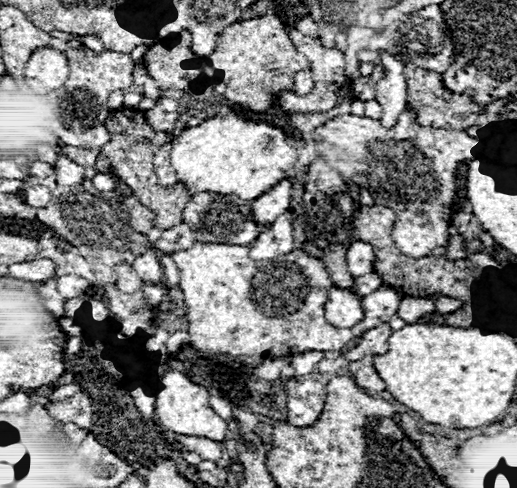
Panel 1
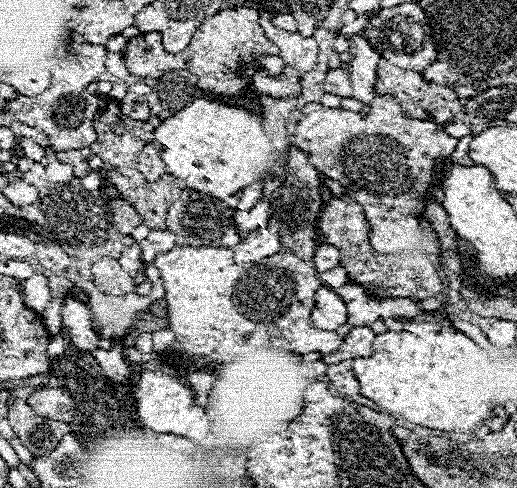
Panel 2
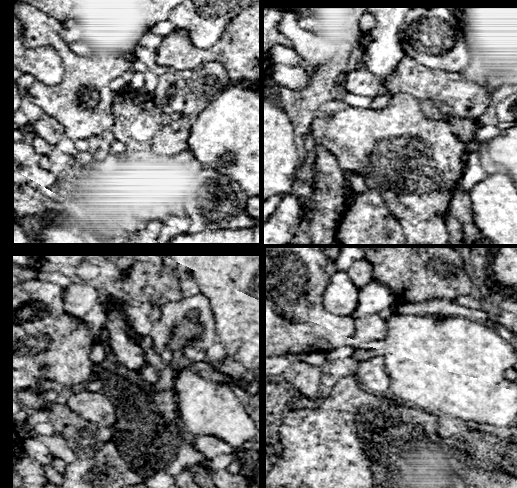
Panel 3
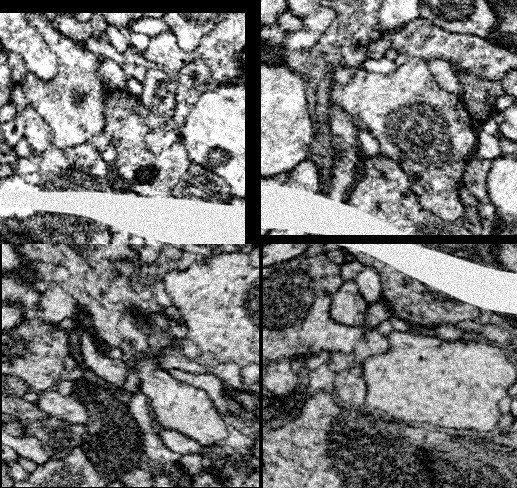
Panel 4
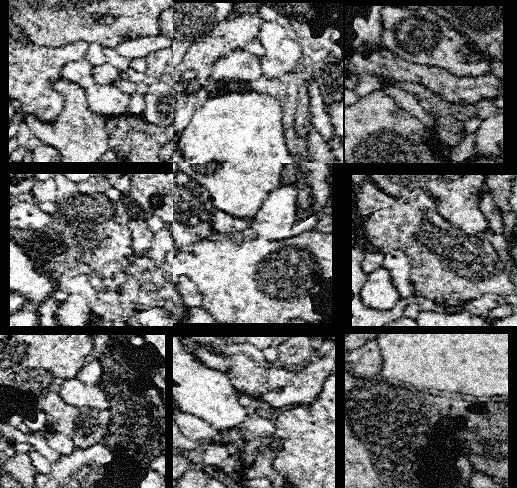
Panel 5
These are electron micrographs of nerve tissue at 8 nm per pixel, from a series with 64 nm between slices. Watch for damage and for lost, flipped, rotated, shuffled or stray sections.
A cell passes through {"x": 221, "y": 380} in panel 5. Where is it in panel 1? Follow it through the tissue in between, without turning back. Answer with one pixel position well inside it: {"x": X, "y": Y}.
{"x": 183, "y": 408}

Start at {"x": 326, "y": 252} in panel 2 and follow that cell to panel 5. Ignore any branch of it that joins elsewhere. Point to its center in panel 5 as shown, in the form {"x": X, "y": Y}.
{"x": 372, "y": 262}

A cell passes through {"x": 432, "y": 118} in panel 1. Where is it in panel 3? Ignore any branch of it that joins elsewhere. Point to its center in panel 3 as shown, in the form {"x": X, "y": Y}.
{"x": 455, "y": 98}

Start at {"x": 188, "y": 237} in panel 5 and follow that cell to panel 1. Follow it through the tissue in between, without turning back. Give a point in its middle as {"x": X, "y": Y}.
{"x": 219, "y": 217}

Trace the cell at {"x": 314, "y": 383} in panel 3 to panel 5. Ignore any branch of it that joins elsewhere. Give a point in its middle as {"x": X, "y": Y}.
{"x": 297, "y": 352}

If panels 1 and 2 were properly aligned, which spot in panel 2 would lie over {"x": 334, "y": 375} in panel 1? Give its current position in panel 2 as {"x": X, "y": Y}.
{"x": 317, "y": 379}

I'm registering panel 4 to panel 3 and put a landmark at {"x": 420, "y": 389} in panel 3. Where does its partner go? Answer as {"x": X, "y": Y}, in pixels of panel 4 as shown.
{"x": 401, "y": 400}

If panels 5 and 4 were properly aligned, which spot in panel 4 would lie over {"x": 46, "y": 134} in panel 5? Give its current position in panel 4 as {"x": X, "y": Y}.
{"x": 42, "y": 106}

